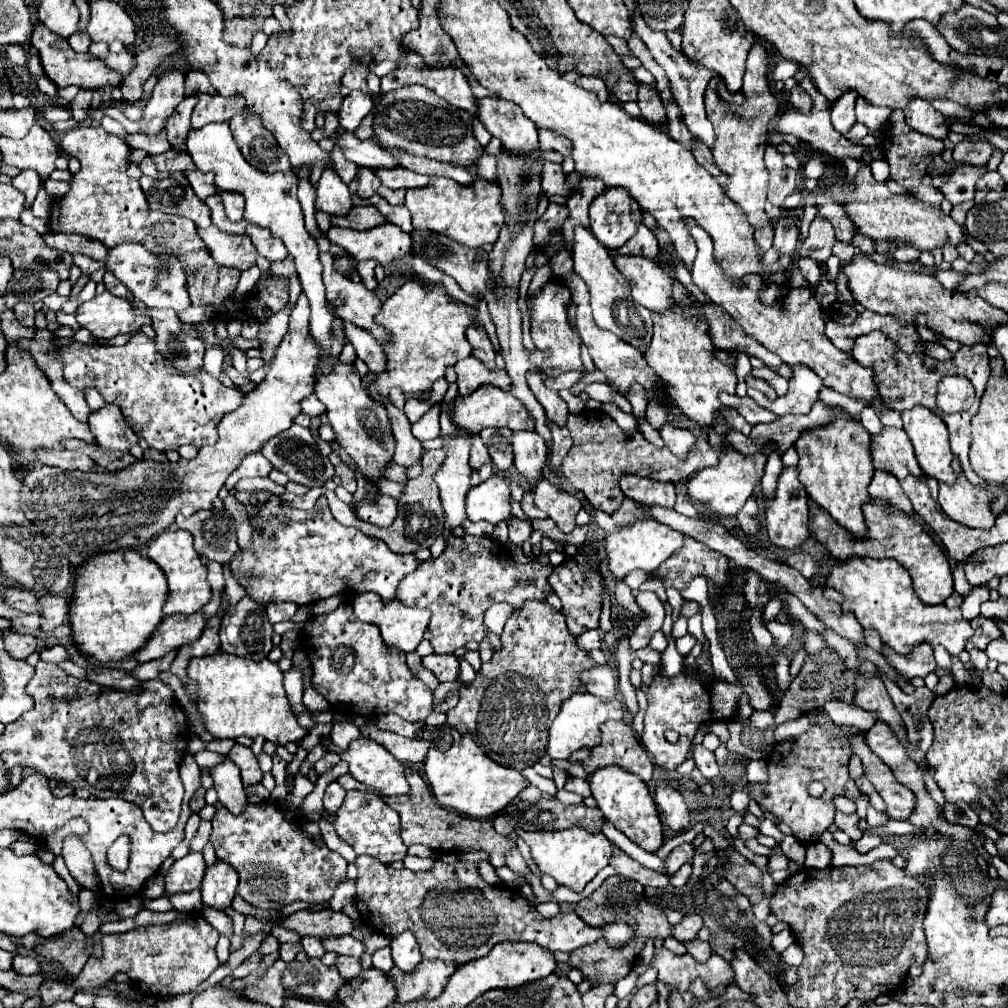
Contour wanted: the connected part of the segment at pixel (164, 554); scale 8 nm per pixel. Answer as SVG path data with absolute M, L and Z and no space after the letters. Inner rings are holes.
M165 530L149 542L147 556L161 566L169 582L169 600L163 614L193 614L201 610L211 600L211 586L207 582L207 568L203 566L199 554L193 550L193 538L187 530Z

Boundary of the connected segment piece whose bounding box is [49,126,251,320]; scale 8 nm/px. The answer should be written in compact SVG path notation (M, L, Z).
M75 126L63 136L61 150L65 156L77 158L81 162L81 170L71 178L71 190L63 198L53 200L49 218L53 232L81 234L103 242L107 248L115 248L125 242L137 242L155 254L179 254L185 264L183 268L187 270L187 290L193 306L209 304L213 306L215 316L223 320L251 318L249 300L225 306L225 298L237 288L239 270L211 262L203 240L197 236L197 226L191 220L149 208L139 180L127 176L131 148L121 138L105 132L103 128Z

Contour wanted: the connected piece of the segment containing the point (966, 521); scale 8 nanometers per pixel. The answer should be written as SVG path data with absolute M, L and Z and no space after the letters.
M953 462L953 470L957 472L957 482L953 486L939 484L939 506L941 510L955 522L969 528L989 528L993 526L995 516L991 514L991 498L987 494L979 494L961 474L959 462Z

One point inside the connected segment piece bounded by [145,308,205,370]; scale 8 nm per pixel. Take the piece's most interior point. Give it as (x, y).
(171, 342)

